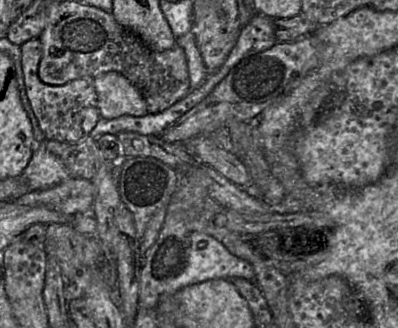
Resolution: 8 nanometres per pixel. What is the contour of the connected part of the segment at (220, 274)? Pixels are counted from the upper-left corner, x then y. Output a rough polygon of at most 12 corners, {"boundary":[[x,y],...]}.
{"boundary":[[191,231],[184,268],[161,296],[212,279],[255,282],[248,261],[215,237]]}

